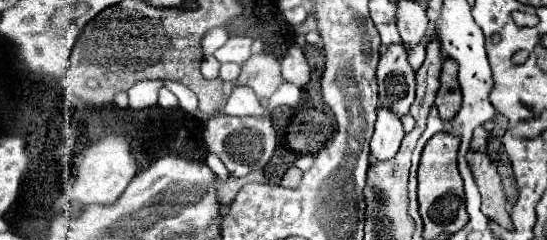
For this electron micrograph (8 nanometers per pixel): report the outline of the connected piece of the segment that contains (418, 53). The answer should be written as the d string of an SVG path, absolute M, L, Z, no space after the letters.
M426 40L422 44L418 44L418 48L408 48L408 56L410 56L410 66L416 70L422 66L422 60L426 56Z

